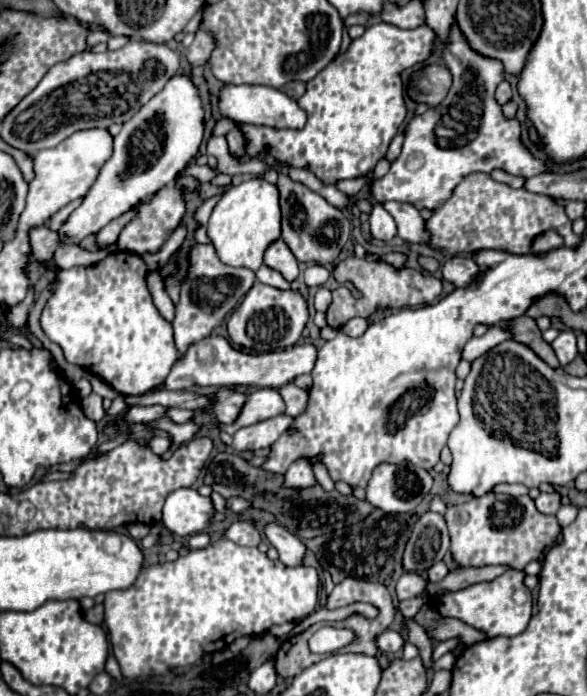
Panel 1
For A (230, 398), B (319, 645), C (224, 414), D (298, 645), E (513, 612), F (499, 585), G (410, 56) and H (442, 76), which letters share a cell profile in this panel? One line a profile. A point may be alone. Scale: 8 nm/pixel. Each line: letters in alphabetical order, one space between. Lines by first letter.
A C
B
D
E F
G
H

